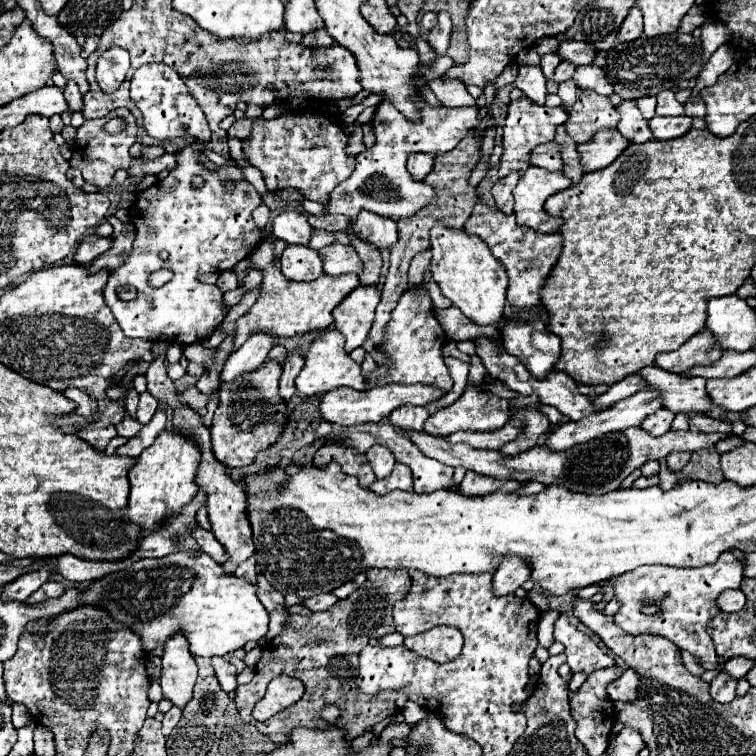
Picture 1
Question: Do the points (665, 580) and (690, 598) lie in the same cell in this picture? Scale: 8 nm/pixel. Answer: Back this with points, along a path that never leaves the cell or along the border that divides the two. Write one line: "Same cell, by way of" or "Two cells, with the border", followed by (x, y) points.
Same cell, by way of (677, 592)

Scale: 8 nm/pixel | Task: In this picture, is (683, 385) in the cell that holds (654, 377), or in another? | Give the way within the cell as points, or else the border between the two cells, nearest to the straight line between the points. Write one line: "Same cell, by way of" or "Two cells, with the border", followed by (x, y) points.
Same cell, by way of (671, 388)

